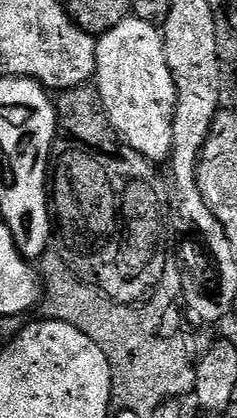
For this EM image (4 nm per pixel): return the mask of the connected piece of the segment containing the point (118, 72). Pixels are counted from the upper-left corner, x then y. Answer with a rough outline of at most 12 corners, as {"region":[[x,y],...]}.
{"region":[[152,21],[96,43],[110,127],[150,163],[173,149],[177,91]]}

